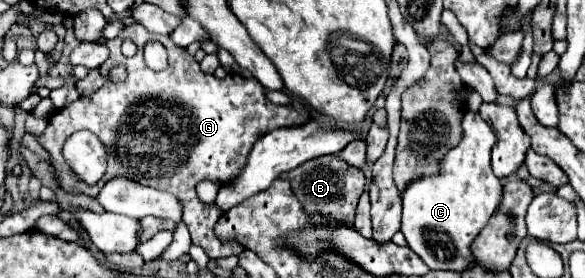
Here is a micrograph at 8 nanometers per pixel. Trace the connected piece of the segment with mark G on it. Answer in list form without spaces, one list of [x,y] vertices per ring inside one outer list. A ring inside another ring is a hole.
[[[127,25],[115,39],[111,41],[105,41],[107,49],[109,49],[109,59],[99,67],[99,73],[101,75],[107,75],[111,65],[113,63],[121,63],[127,67],[127,79],[123,83],[111,83],[111,81],[105,81],[105,85],[95,91],[93,95],[89,97],[79,97],[75,103],[67,105],[67,107],[61,107],[57,109],[49,121],[47,121],[47,127],[45,131],[41,133],[39,137],[39,145],[51,155],[51,167],[55,171],[55,179],[57,179],[57,185],[71,193],[71,195],[91,195],[91,197],[97,197],[101,187],[113,179],[113,177],[125,177],[125,179],[131,179],[135,183],[141,183],[141,185],[147,185],[147,187],[153,187],[153,189],[159,189],[159,191],[167,191],[167,193],[173,193],[181,199],[183,203],[183,215],[182,220],[187,225],[189,233],[191,235],[192,243],[203,247],[203,251],[211,257],[211,259],[221,259],[221,257],[229,257],[229,255],[239,255],[245,247],[239,243],[239,241],[221,241],[217,239],[215,235],[215,223],[219,221],[219,217],[223,215],[221,209],[211,203],[203,203],[197,193],[195,193],[195,187],[199,181],[215,181],[215,183],[221,183],[221,185],[227,185],[231,183],[239,173],[241,169],[245,167],[247,163],[247,157],[255,145],[255,141],[273,131],[273,129],[279,129],[279,127],[297,127],[297,125],[305,125],[309,119],[311,119],[311,113],[309,109],[299,101],[299,99],[291,99],[289,105],[273,105],[267,97],[265,97],[265,89],[255,81],[255,79],[247,79],[243,75],[227,75],[223,81],[217,81],[213,75],[207,75],[199,69],[199,63],[195,61],[193,55],[189,55],[185,49],[177,47],[169,37],[163,37],[159,35],[159,43],[165,45],[167,49],[167,55],[169,55],[169,67],[165,71],[151,71],[145,61],[143,61],[143,47],[145,43],[149,41],[157,41],[157,35],[149,35],[141,25]],[[123,39],[131,39],[137,43],[139,51],[135,57],[127,59],[121,55],[121,41]],[[77,129],[89,129],[91,133],[95,133],[99,137],[99,141],[105,145],[107,149],[107,171],[103,175],[103,179],[89,187],[77,179],[69,179],[69,175],[59,175],[59,143],[65,143],[65,139],[75,133]]]

